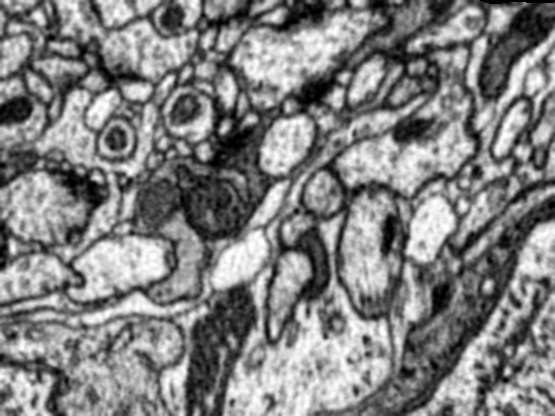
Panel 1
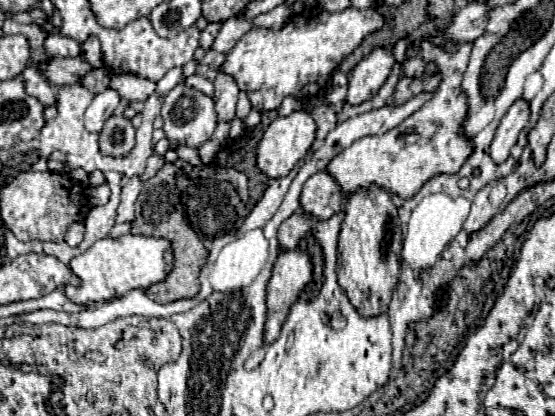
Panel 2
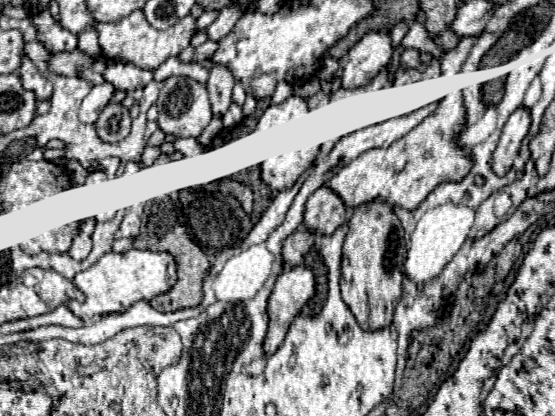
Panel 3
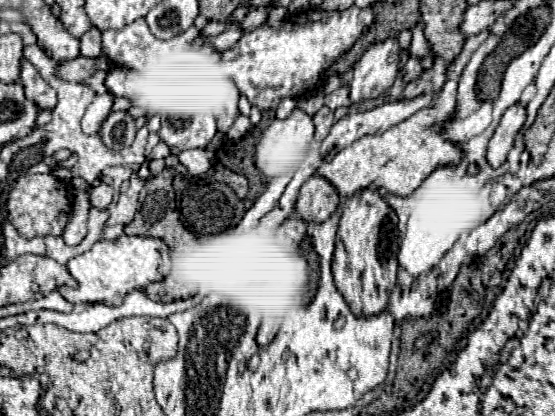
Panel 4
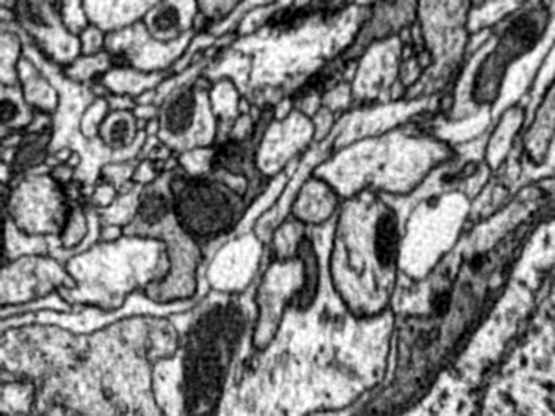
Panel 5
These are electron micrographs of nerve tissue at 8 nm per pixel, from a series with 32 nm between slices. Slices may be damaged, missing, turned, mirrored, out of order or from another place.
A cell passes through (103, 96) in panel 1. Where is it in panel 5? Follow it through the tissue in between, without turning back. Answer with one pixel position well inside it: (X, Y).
(91, 120)

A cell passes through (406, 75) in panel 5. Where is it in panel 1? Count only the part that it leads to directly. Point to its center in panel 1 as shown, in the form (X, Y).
(416, 67)

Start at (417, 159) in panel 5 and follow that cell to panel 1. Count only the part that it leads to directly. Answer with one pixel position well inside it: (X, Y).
(434, 142)

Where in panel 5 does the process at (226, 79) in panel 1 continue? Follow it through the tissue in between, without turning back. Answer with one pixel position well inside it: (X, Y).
(224, 97)

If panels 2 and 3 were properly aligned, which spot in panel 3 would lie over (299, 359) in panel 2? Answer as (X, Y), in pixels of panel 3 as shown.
(304, 371)

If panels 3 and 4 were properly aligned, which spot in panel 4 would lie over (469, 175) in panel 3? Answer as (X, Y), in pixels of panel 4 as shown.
(465, 164)

